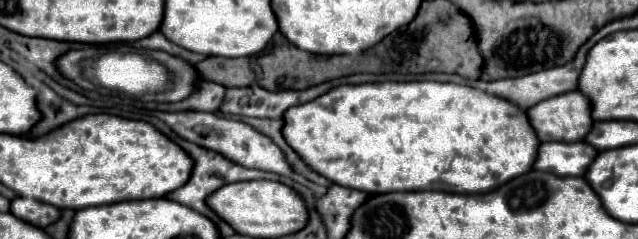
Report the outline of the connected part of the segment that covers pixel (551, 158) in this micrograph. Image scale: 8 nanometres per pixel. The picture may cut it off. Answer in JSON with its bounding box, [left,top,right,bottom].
[534,142,598,176]

